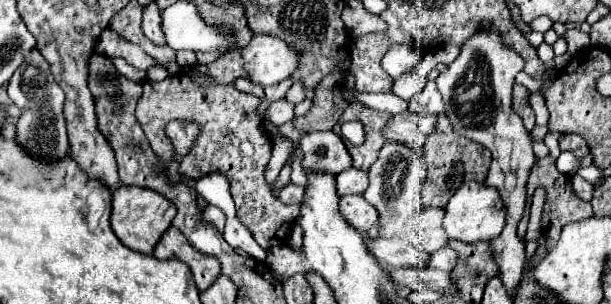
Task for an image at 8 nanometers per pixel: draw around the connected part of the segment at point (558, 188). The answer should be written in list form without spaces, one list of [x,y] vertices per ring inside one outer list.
[[[543,158],[543,160],[535,160],[533,164],[533,170],[529,174],[529,180],[527,180],[527,208],[525,208],[525,216],[521,218],[519,222],[519,228],[517,228],[517,234],[519,238],[525,236],[525,230],[527,230],[527,222],[529,222],[529,200],[535,192],[535,188],[543,186],[545,192],[547,192],[547,200],[545,200],[545,206],[543,206],[543,218],[541,218],[541,226],[543,226],[543,232],[547,238],[551,240],[557,240],[559,234],[561,234],[561,228],[571,224],[571,222],[577,222],[577,220],[585,220],[585,218],[591,218],[593,216],[593,210],[591,210],[591,204],[589,202],[583,202],[579,200],[575,194],[573,194],[573,188],[571,188],[571,182],[565,174],[557,172],[555,168],[555,158]]]

